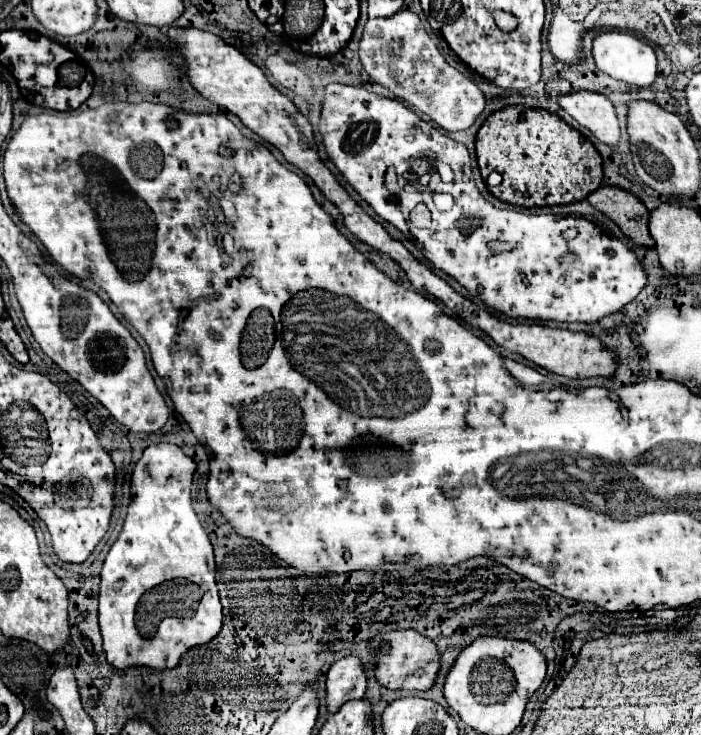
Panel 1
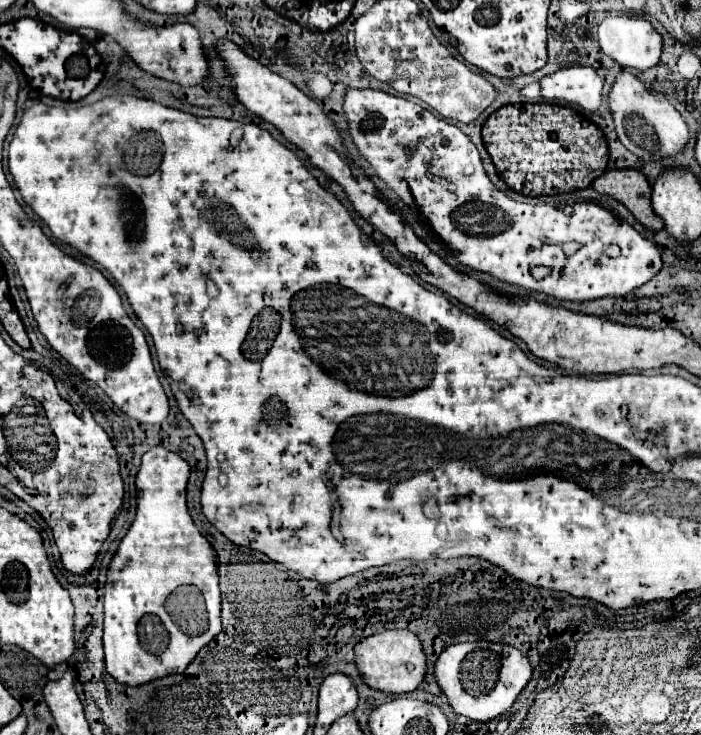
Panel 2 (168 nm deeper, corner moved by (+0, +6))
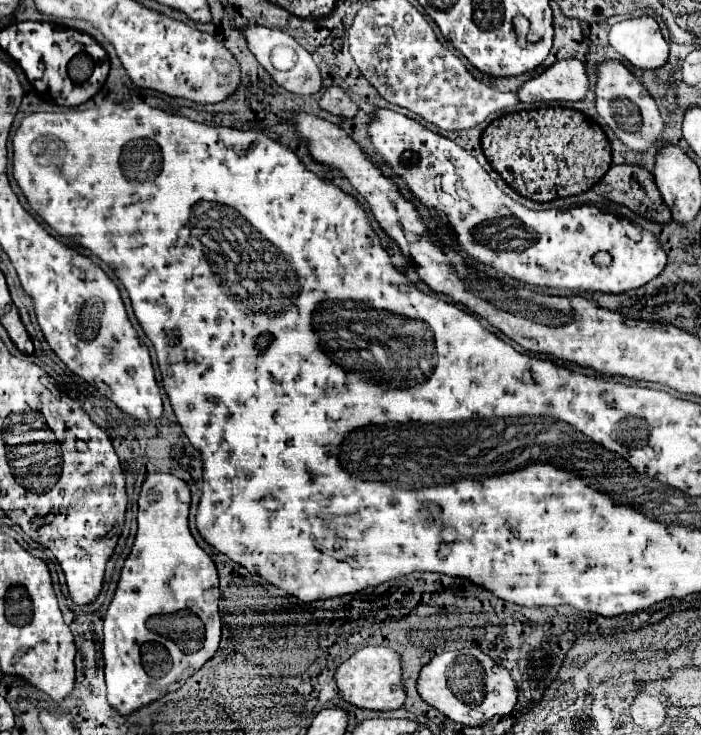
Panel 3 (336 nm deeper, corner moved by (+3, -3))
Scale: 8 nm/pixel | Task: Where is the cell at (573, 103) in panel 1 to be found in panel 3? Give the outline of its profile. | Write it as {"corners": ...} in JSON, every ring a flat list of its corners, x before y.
{"corners":[[557,60,539,76,519,86,517,96,521,102,557,102,557,100,581,100,587,94,587,74,579,60]]}

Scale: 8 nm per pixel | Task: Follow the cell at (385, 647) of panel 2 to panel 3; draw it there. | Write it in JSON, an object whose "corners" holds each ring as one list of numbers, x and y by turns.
{"corners":[[365,646,357,650,347,662,337,668,335,684,339,696,357,708,389,712,401,708,405,702,405,690,401,682,401,660,387,646]]}

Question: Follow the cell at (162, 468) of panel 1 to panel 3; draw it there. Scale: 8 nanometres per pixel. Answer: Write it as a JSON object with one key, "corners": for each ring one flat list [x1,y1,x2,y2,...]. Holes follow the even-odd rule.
{"corners":[[149,474,139,496,139,530,135,536,133,550,121,570,121,580,113,602,105,616,105,680,107,700,127,716,139,710,167,692,179,690,187,678,191,678,209,658,215,656,221,640,221,618,219,618,219,578,213,560,197,546,189,530,189,504,191,490,187,482,173,474],[193,612,205,624,205,646,195,654,185,654,175,642,147,630,145,622,159,614],[145,642,159,642,171,656,171,672,163,678,151,678,141,666,141,646]]}

